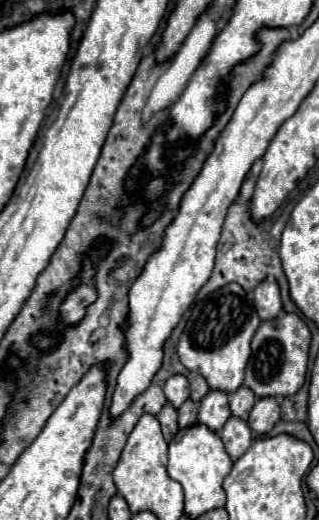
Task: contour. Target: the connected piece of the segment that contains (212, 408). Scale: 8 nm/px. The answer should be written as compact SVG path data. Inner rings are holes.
M211 389L199 403L199 423L207 425L213 431L221 431L229 417L231 413L227 393Z

